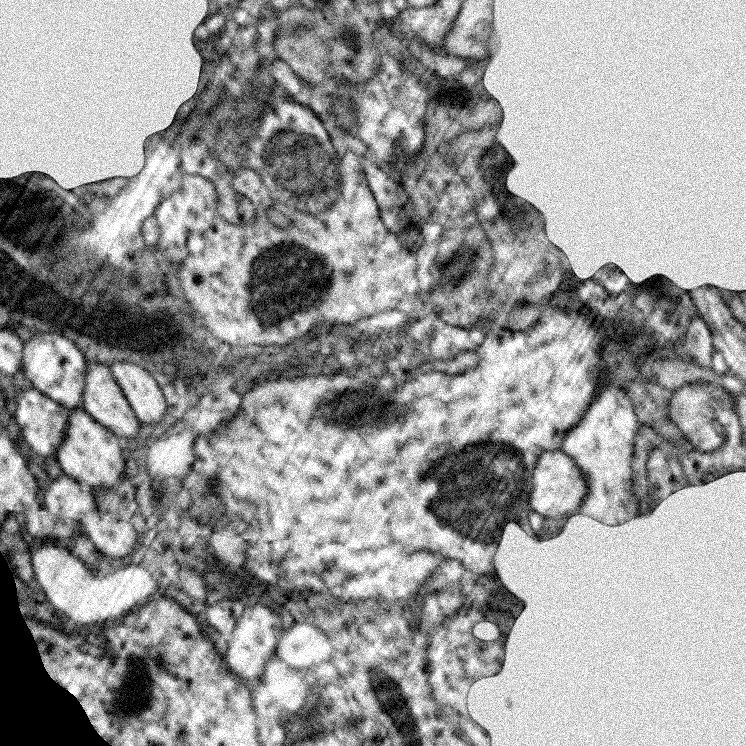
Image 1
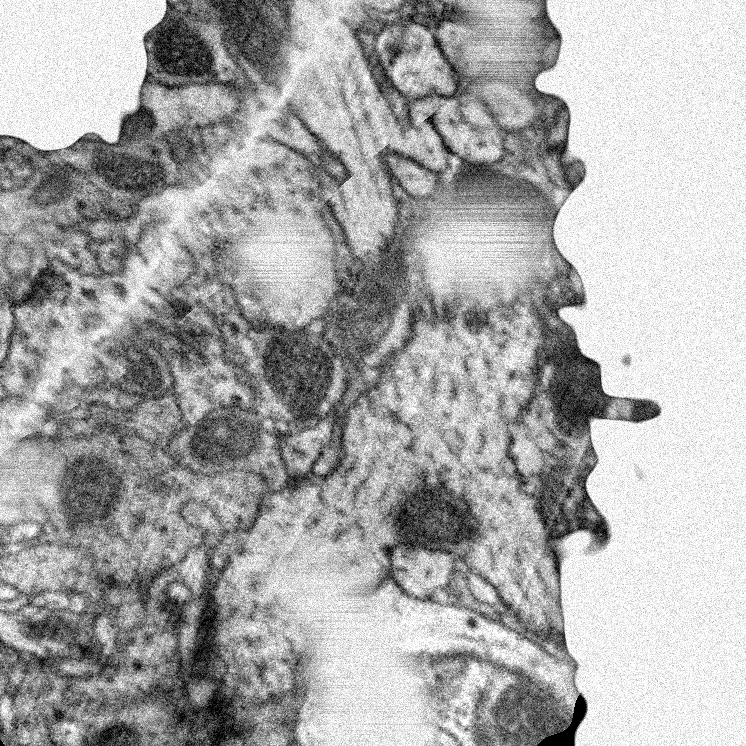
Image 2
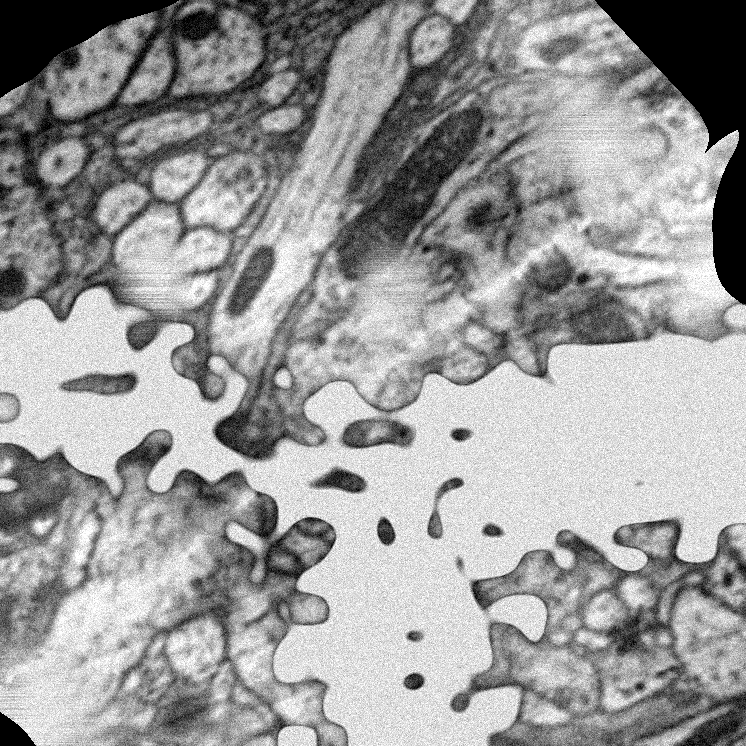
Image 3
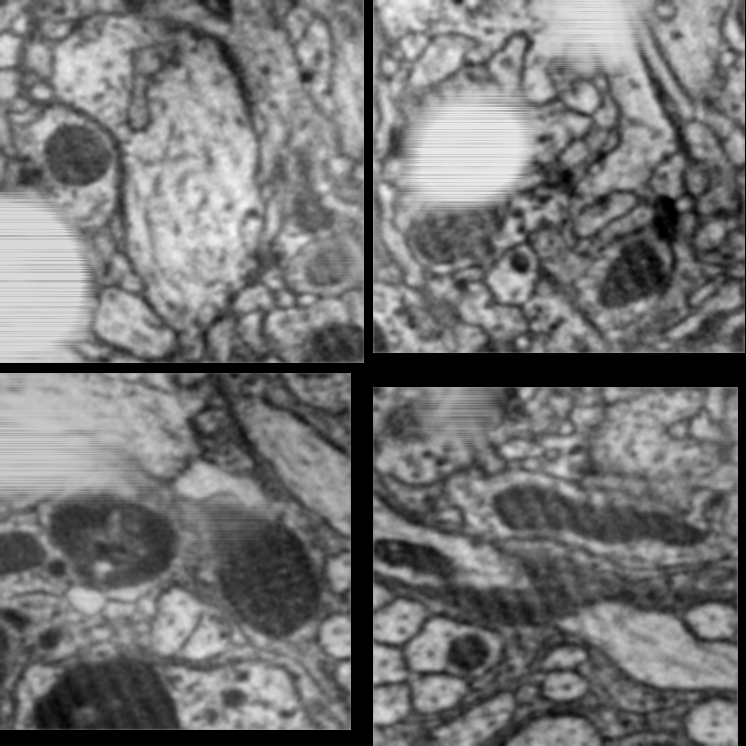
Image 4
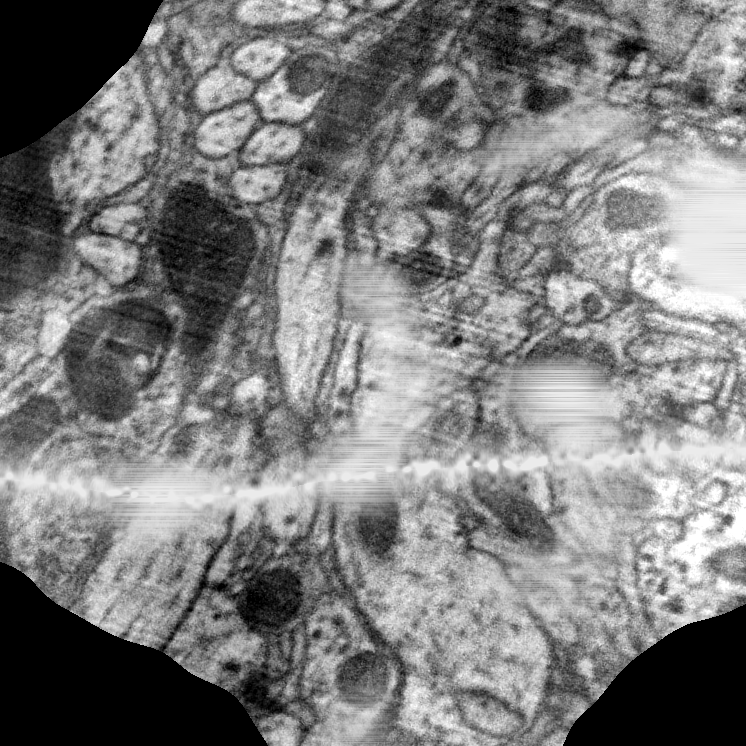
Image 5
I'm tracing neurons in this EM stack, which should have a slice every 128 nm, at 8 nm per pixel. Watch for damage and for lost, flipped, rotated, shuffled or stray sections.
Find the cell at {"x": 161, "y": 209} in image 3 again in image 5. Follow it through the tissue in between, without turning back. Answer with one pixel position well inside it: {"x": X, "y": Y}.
{"x": 219, "y": 133}

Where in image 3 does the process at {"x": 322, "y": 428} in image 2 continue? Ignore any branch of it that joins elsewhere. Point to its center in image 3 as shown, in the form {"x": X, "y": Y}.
{"x": 315, "y": 555}

